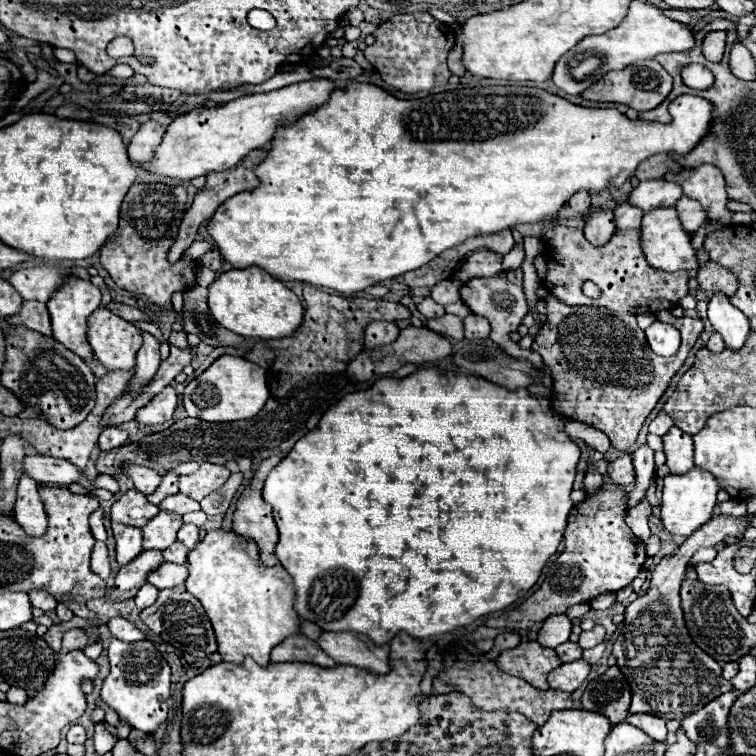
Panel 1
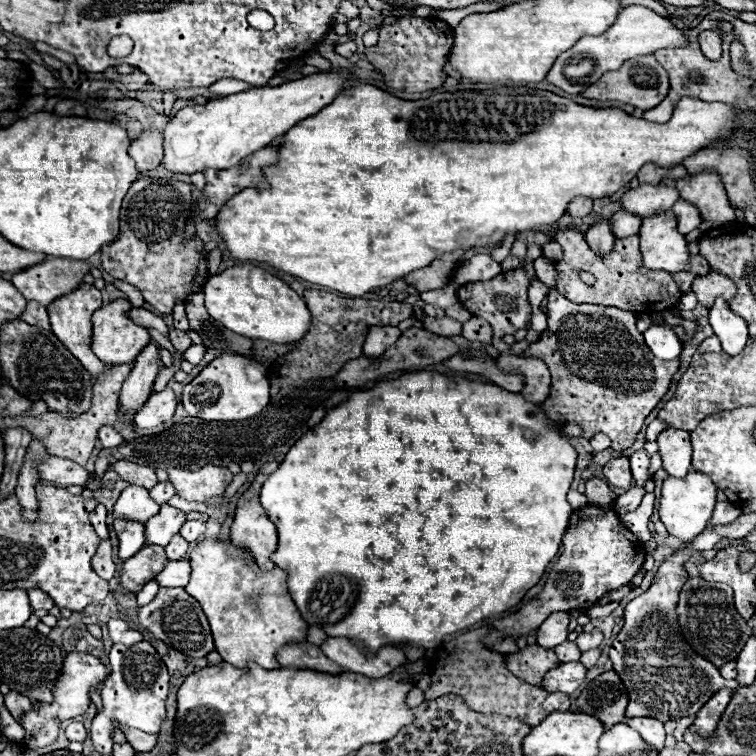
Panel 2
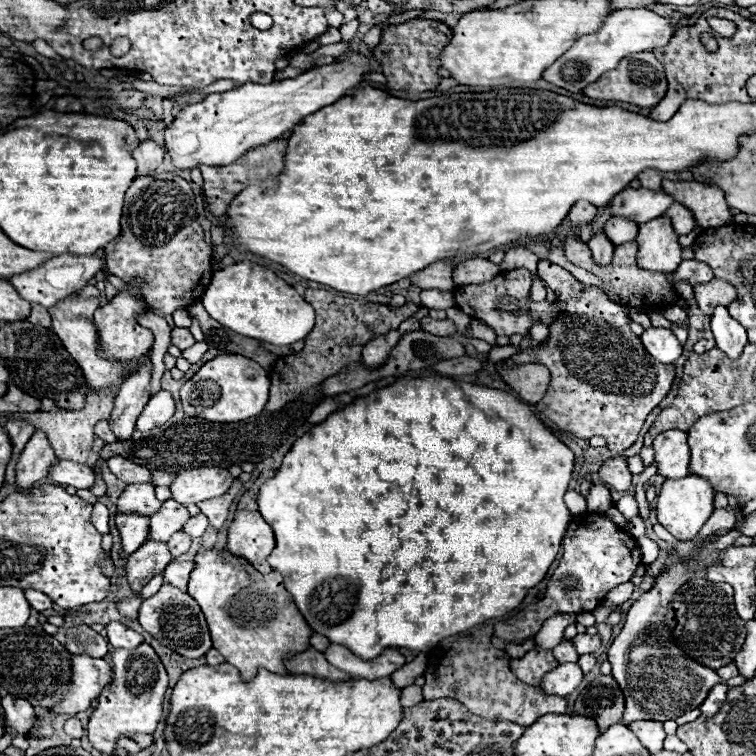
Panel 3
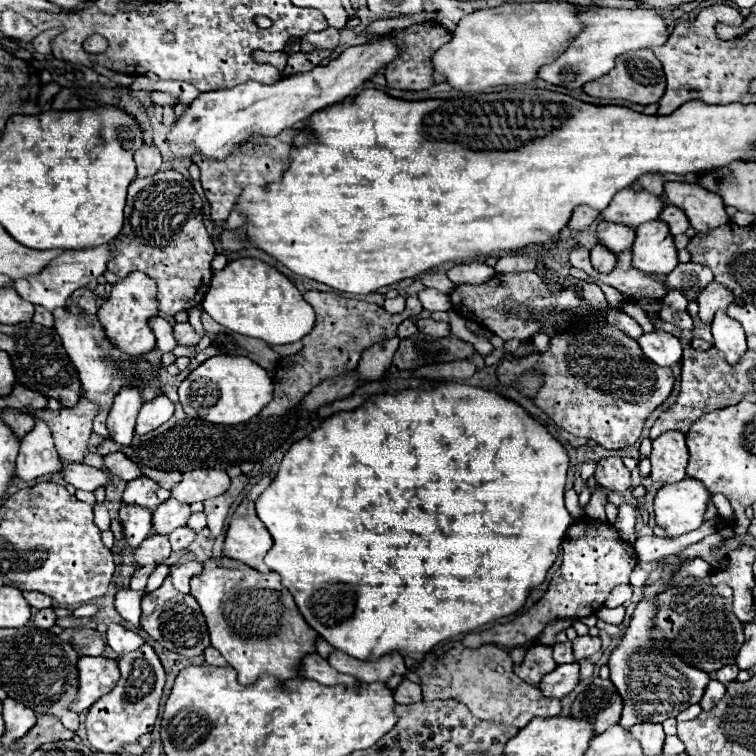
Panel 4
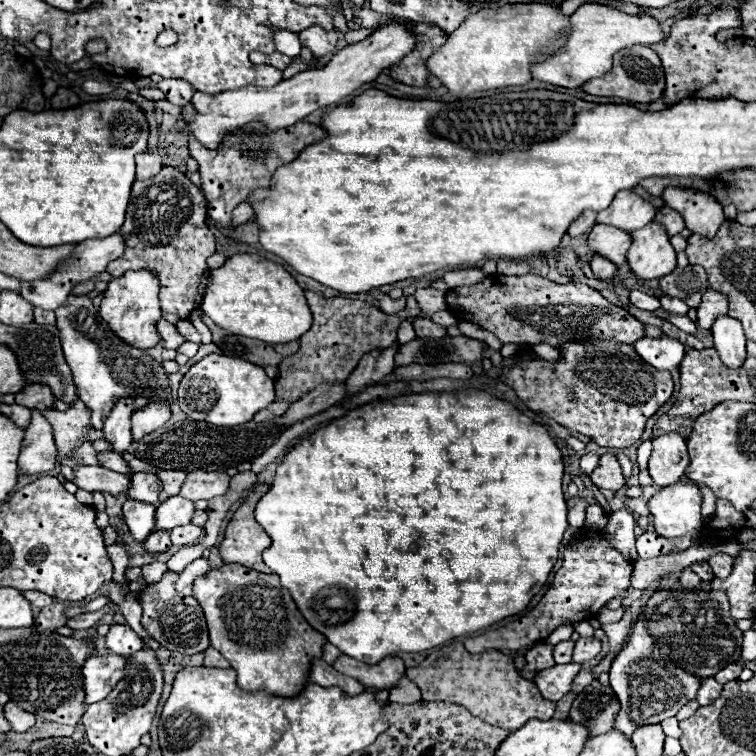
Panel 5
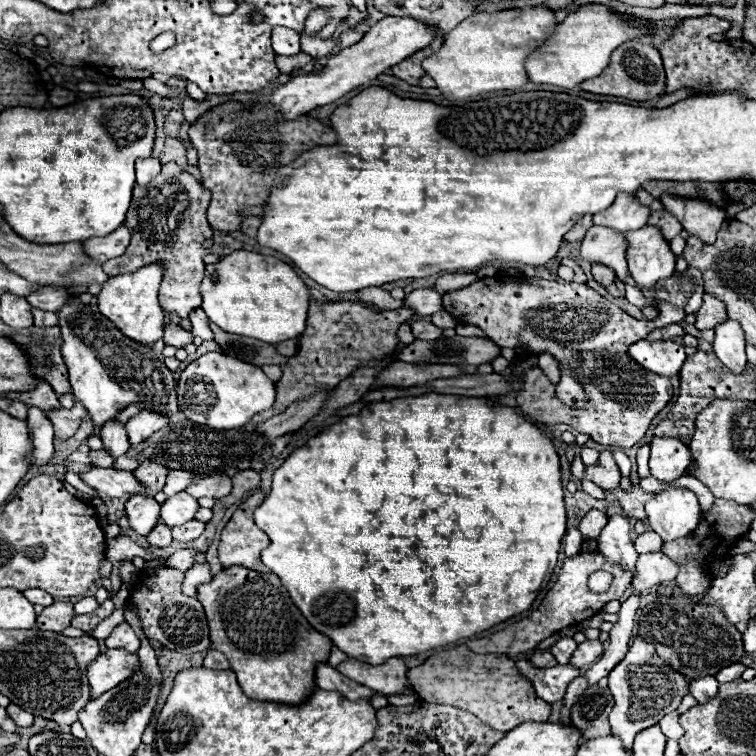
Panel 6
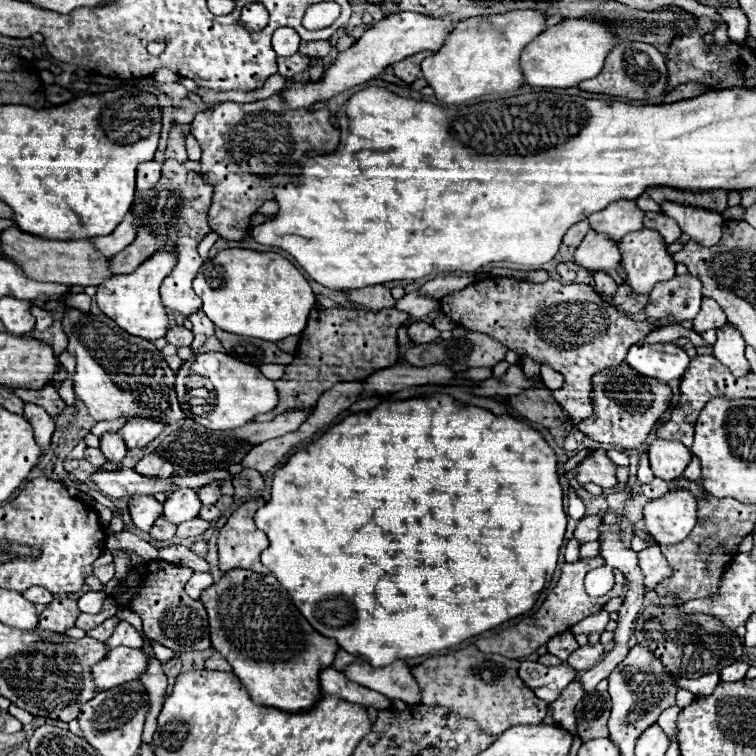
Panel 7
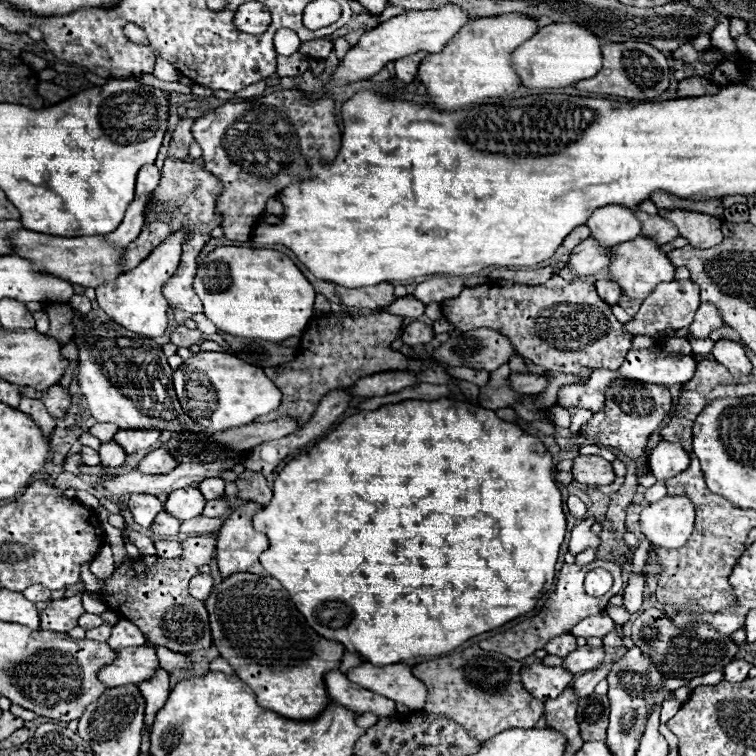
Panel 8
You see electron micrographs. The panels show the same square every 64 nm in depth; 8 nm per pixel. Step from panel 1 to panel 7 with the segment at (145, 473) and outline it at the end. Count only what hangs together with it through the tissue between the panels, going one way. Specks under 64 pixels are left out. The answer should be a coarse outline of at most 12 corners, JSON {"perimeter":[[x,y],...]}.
{"perimeter":[[86,448],[84,458],[92,466],[102,468],[106,464],[98,448]]}

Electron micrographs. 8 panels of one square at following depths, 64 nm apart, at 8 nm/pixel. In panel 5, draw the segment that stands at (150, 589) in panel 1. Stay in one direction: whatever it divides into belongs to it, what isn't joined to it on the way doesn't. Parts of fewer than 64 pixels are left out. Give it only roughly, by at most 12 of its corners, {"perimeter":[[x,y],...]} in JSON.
{"perimeter":[[164,562],[142,566],[148,584],[156,584],[168,566]]}

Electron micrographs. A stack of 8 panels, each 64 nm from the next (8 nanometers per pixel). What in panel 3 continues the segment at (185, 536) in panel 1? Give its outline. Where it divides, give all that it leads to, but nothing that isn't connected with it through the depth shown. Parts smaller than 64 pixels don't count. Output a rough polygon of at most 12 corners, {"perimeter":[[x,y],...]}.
{"perimeter":[[204,514],[192,516],[184,524],[190,538],[200,538],[208,528]]}

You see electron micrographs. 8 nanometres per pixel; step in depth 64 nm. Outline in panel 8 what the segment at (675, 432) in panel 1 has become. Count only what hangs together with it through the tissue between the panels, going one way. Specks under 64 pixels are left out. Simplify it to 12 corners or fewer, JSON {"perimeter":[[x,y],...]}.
{"perimeter":[[660,440],[648,456],[656,480],[678,476],[690,466],[680,444]]}

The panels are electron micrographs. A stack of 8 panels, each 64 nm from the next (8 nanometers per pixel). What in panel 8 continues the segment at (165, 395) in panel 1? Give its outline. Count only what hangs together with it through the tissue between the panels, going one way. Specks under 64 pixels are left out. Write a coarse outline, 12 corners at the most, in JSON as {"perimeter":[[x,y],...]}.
{"perimeter":[[158,428],[118,430],[114,440],[134,454],[150,448]]}

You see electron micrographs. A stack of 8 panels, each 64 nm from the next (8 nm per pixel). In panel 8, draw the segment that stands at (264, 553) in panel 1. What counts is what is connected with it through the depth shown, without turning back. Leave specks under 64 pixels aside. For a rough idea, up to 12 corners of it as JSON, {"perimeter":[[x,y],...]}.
{"perimeter":[[238,506],[218,532],[222,578],[268,576],[258,556],[268,538],[252,528],[262,506]]}

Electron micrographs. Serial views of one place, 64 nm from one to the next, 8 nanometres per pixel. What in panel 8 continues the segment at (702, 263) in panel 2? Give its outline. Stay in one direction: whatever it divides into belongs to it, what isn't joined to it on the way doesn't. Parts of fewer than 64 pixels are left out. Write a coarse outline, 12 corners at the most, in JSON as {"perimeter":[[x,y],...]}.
{"perimeter":[[692,280],[662,282],[626,324],[636,336],[690,326],[700,306]]}

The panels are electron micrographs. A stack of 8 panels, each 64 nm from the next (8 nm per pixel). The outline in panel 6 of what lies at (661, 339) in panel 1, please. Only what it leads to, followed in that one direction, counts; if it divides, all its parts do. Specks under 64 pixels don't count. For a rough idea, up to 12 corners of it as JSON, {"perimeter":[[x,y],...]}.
{"perimeter":[[638,340],[630,356],[660,376],[678,374],[686,360],[674,340]]}

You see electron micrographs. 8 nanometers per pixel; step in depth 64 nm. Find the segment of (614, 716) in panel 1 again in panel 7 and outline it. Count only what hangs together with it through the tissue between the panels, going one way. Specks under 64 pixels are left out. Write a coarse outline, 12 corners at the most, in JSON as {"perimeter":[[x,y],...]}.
{"perimeter":[[590,690],[578,702],[582,742],[608,736],[610,694]]}

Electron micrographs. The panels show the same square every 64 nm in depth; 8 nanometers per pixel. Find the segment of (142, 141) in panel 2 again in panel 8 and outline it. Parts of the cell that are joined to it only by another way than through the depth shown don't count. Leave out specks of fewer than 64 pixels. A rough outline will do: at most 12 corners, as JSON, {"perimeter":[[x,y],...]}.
{"perimeter":[[156,164],[138,170],[136,194],[150,194],[160,182]]}

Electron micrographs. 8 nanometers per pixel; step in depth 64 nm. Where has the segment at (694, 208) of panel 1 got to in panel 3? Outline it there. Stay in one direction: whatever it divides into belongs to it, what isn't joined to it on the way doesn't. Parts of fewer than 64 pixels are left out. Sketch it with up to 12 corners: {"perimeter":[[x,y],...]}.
{"perimeter":[[674,202],[666,214],[676,234],[696,228],[692,212]]}

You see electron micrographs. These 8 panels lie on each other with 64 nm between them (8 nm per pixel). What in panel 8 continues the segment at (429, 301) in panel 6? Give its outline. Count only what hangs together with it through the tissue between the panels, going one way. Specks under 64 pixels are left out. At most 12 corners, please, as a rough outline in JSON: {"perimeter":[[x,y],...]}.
{"perimeter":[[412,294],[398,298],[386,310],[404,318],[418,318],[426,304]]}

